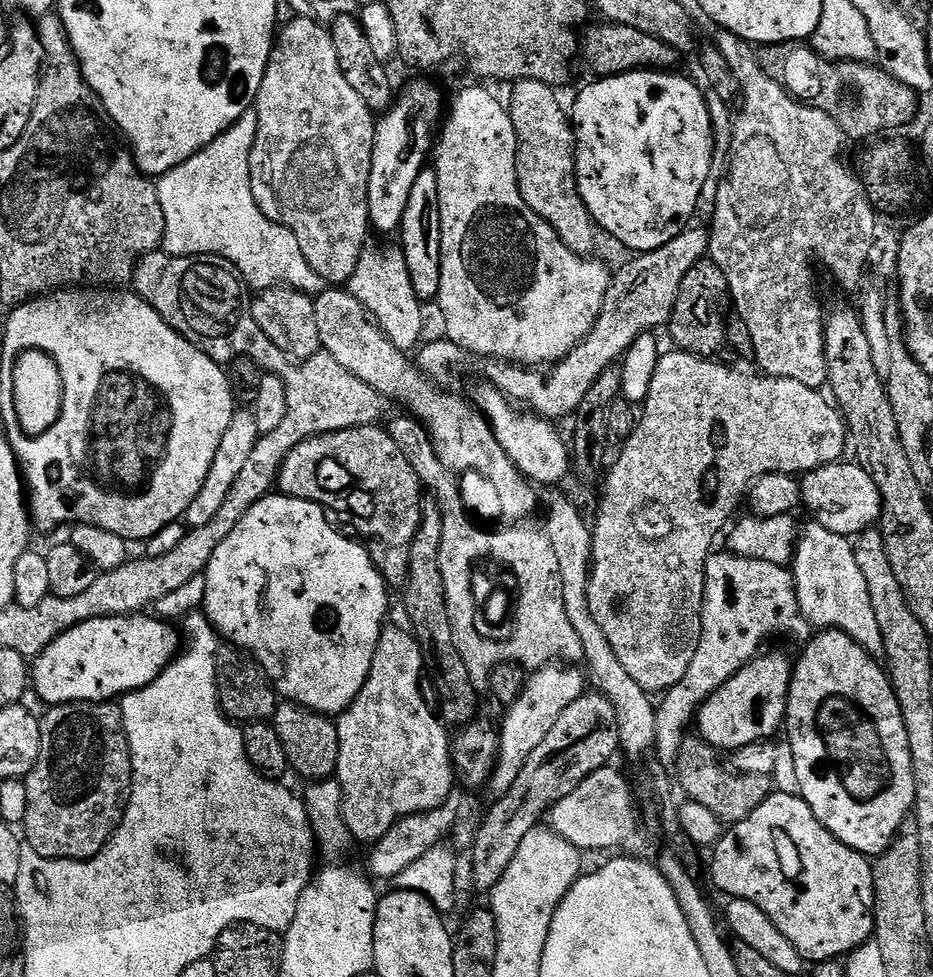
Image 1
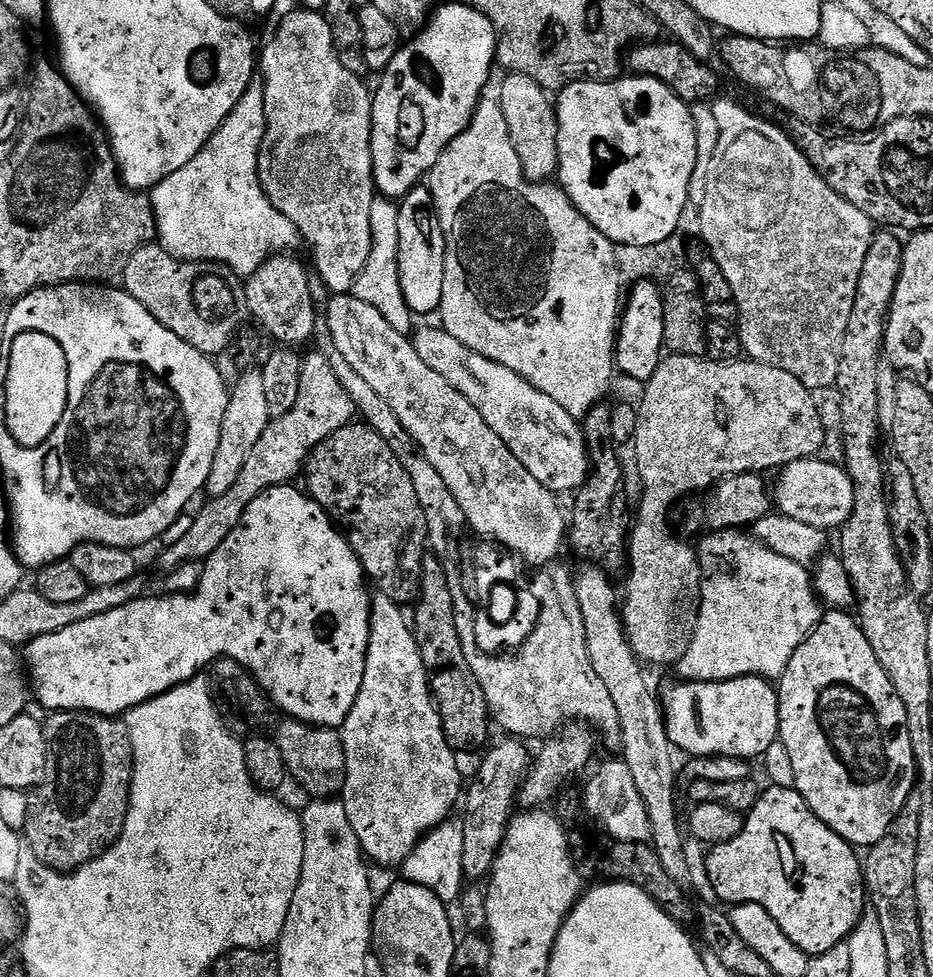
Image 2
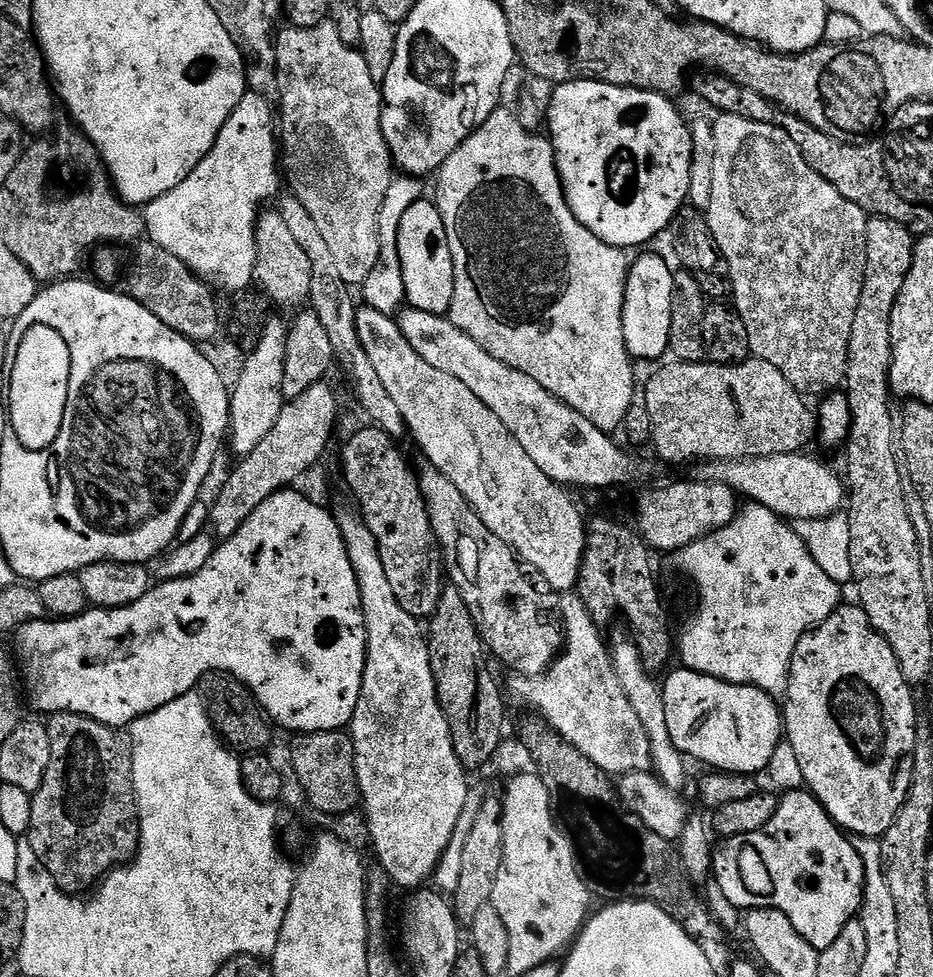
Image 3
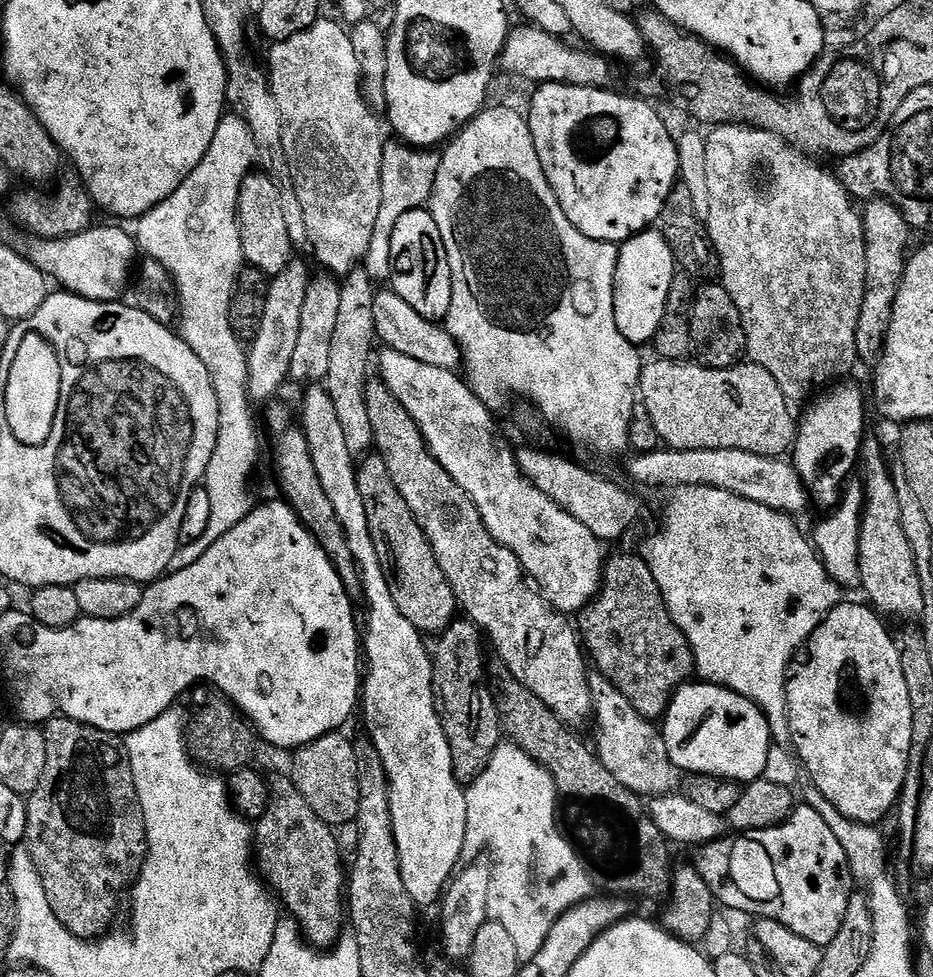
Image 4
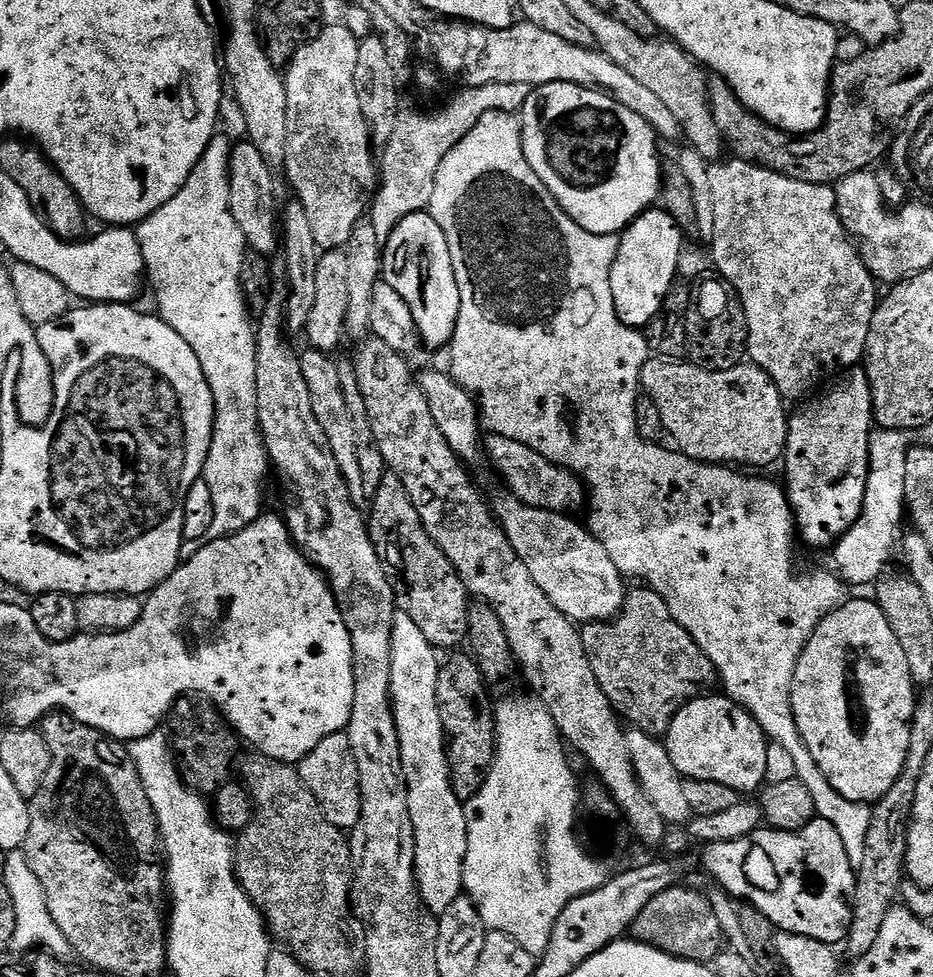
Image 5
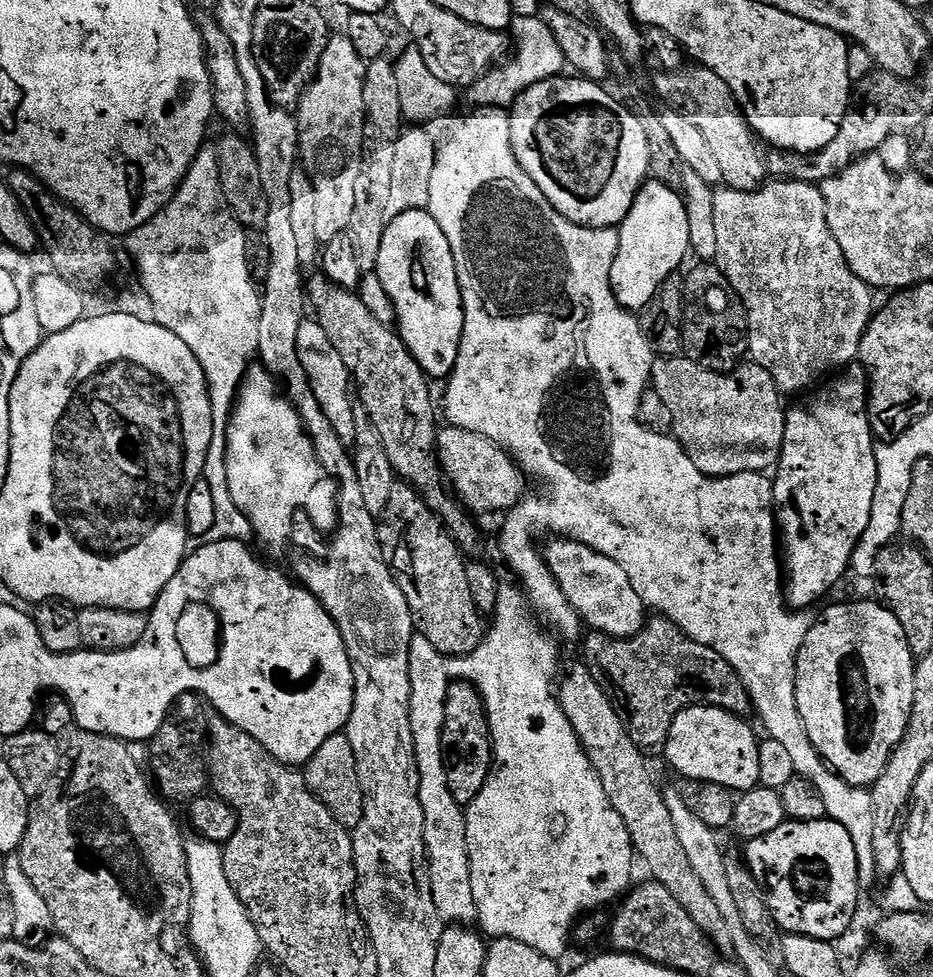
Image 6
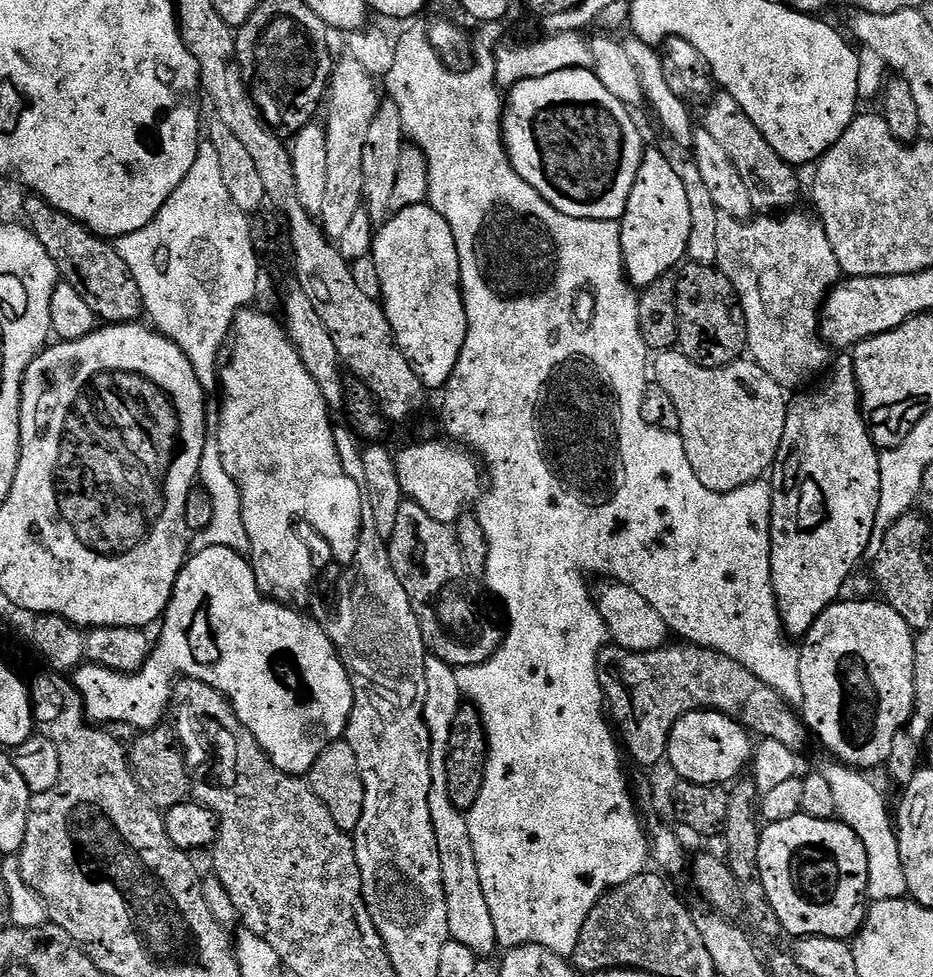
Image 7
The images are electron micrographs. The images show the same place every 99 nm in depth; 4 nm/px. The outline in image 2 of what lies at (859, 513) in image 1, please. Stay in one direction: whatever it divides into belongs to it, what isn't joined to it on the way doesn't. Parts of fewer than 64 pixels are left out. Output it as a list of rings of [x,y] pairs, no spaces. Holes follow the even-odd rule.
[[[813,458],[811,460],[799,460],[790,462],[779,473],[780,476],[774,480],[774,504],[778,512],[795,521],[804,522],[809,526],[821,528],[823,530],[839,530],[844,527],[844,523],[850,518],[854,510],[854,486],[847,471],[839,463],[831,464],[825,458]]]

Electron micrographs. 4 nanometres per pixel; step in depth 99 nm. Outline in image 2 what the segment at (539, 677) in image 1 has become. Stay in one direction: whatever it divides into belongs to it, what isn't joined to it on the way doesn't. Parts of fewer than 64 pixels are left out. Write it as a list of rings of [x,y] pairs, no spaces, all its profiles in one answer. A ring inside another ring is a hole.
[[[504,738],[497,748],[489,747],[488,757],[481,762],[480,769],[476,772],[476,781],[469,788],[467,785],[462,812],[465,826],[462,870],[469,881],[483,881],[491,873],[496,864],[496,855],[508,835],[508,821],[514,815],[512,807],[517,807],[521,784],[530,767],[530,754],[528,756],[528,748],[524,744],[527,743],[520,738]]]

